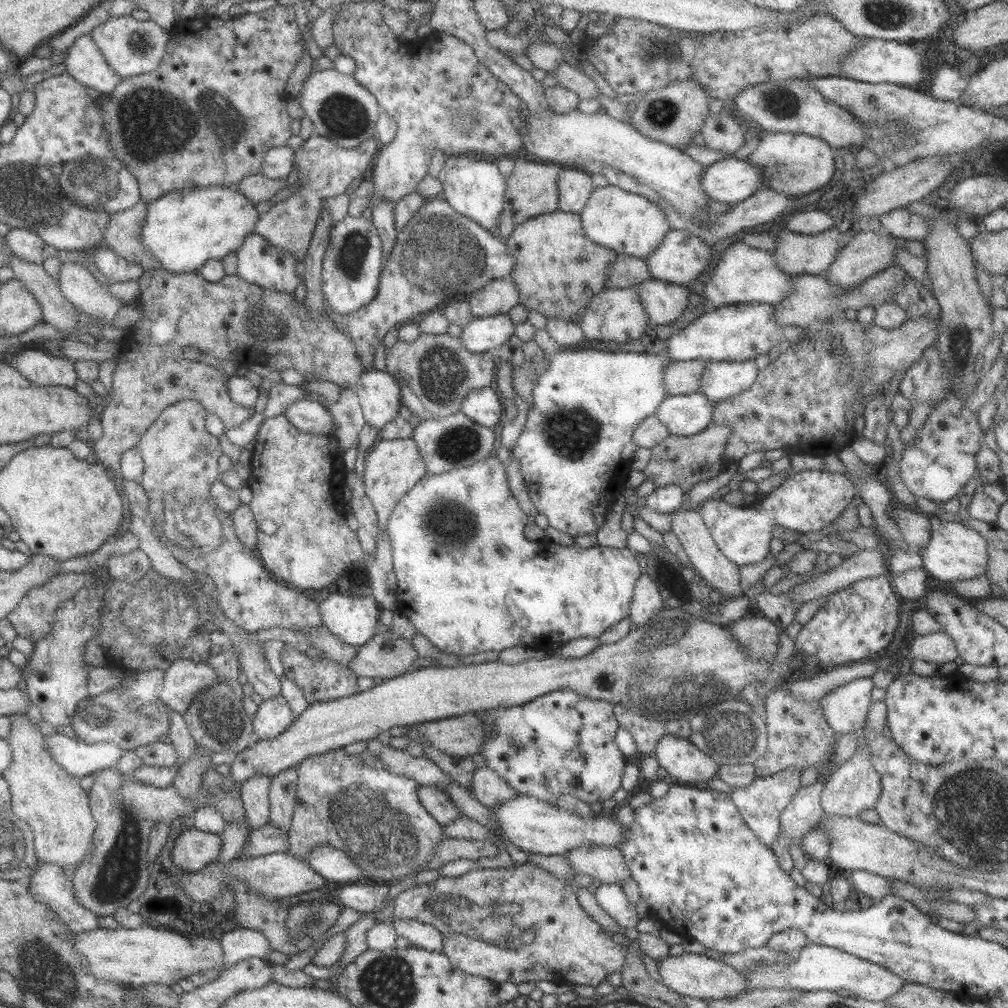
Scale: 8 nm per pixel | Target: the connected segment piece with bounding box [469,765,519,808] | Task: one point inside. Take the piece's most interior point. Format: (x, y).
(487, 787)

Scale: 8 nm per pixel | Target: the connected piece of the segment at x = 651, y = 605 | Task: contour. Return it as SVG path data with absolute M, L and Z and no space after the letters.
M643 572L634 586L628 615L629 621L631 621L630 629L637 629L637 627L645 625L649 619L658 614L659 610L664 608L663 604L657 586Z

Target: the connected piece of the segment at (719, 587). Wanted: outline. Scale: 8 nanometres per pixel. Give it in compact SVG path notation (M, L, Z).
M695 508L688 510L677 509L669 515L670 530L677 537L677 540L686 552L690 568L695 570L701 576L703 582L707 583L707 586L711 587L712 590L719 592L724 599L743 595L741 587L739 587L739 566L729 562L729 559L719 552L709 529L703 524L697 510Z

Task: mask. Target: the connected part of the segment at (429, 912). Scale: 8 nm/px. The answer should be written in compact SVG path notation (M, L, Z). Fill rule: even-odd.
M529 863L512 867L472 870L455 877L439 877L431 884L416 885L396 894L389 918L415 919L440 931L442 952L459 970L500 982L539 982L548 980L559 985L587 984L597 986L609 972L624 965L626 950L611 940L578 903L576 890L584 888L592 878L573 875L566 881Z

